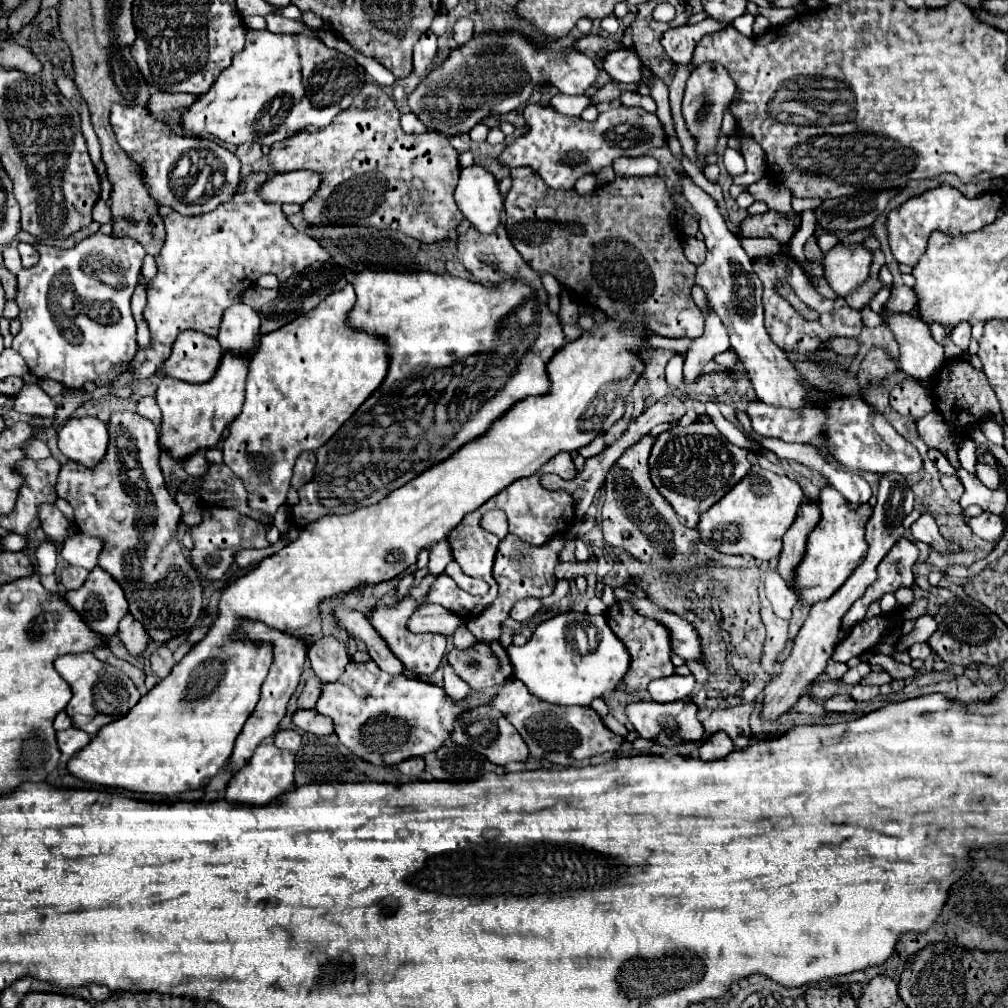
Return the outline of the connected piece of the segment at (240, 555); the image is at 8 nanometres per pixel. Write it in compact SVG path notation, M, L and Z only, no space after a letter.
M278 541L277 543L264 549L246 549L239 551L235 555L235 563L240 568L245 568L252 564L258 564L262 561L262 559L273 555L282 549L282 547L285 547L285 543Z

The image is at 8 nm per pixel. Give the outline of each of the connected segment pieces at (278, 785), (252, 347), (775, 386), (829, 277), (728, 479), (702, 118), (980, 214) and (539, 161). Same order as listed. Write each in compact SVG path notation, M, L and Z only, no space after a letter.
M270 743L260 745L248 767L240 769L240 773L236 773L230 779L226 787L226 799L248 805L268 805L270 801L288 793L292 789L292 781L294 781L294 755L292 753L282 755L282 751Z
M236 303L228 307L222 315L218 341L222 349L232 351L234 355L246 355L250 357L256 351L258 345L258 331L260 331L260 319L254 309L248 305Z
M680 171L678 175L680 175L684 199L692 205L692 209L700 217L700 231L708 247L706 261L696 271L696 283L706 291L714 313L720 317L720 321L728 329L730 345L742 359L748 371L748 377L752 379L756 395L762 401L768 401L774 405L788 405L792 409L796 409L804 401L820 399L816 395L810 395L808 385L800 385L800 375L794 371L784 351L778 349L768 337L764 329L764 321L762 321L762 281L752 271L752 259L746 255L736 235L728 229L718 209L718 203L706 191L702 191L686 171Z
M836 245L832 247L822 265L824 279L838 297L848 297L868 279L872 253L860 245Z
M696 421L688 427L660 433L650 453L650 477L654 485L672 503L688 527L696 527L700 515L720 501L750 471L750 467L750 451L732 445L712 421Z
M702 65L700 69L694 69L690 73L690 79L684 91L684 101L682 101L682 115L686 119L688 131L696 139L696 155L702 165L708 165L706 157L716 151L724 109L730 105L734 93L736 93L736 85L732 85L722 65Z
M940 185L936 189L924 191L922 195L910 197L904 201L898 209L892 209L886 219L886 233L888 243L892 249L892 255L898 263L906 263L910 267L916 265L920 255L924 253L926 241L932 231L942 231L944 235L958 237L976 229L982 229L984 225L992 223L998 215L998 209L1004 205L1004 197L1000 193L984 193L974 199L968 199L958 189L950 185Z
M528 103L522 115L530 131L506 145L498 155L498 163L508 169L530 167L552 189L572 189L580 177L596 175L600 169L610 167L618 157L640 157L652 147L660 147L666 139L658 117L642 107L620 105L600 113L592 123L586 123L580 117L560 115L552 107L538 103Z

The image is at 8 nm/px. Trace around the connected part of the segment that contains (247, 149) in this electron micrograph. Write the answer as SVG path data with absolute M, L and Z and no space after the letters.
M240 145L236 149L236 157L240 159L242 165L254 165L258 159L262 159L260 145Z

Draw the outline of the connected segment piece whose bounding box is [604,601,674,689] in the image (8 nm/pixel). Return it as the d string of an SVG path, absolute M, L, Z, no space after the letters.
M620 601L612 607L608 607L604 611L604 617L610 625L610 629L616 633L616 637L620 637L620 641L626 645L628 653L630 653L630 669L624 675L624 685L630 689L646 689L650 681L660 679L660 677L668 677L674 675L674 665L670 661L672 655L672 637L670 631L656 619L648 619L644 615L640 615L632 601Z

